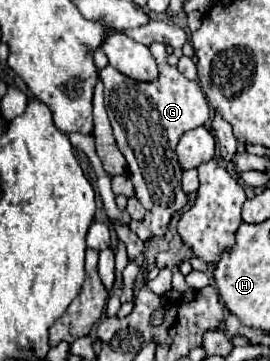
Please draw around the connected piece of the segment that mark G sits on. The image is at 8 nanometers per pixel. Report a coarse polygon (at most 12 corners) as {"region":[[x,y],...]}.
{"region":[[150,51],[154,83],[100,69],[104,105],[146,209],[142,241],[186,205],[174,149],[204,125],[200,83]]}

